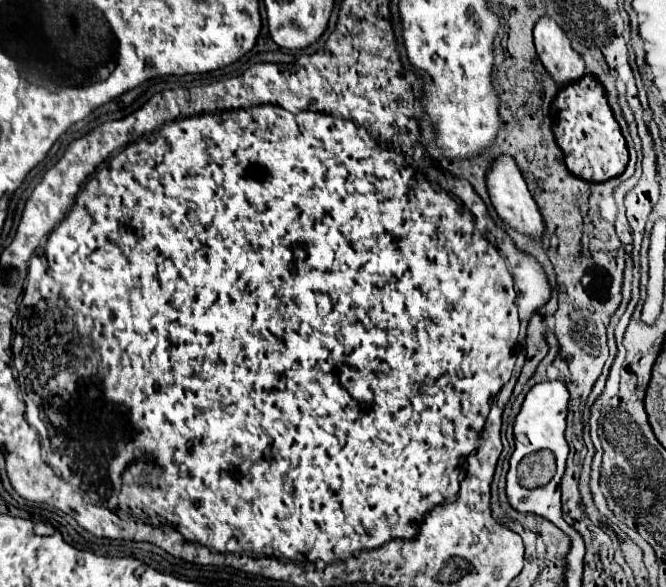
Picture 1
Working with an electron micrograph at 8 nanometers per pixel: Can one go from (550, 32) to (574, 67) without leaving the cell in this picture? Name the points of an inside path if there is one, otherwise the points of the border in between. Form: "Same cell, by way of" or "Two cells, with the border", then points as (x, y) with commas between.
Same cell, by way of (562, 51)

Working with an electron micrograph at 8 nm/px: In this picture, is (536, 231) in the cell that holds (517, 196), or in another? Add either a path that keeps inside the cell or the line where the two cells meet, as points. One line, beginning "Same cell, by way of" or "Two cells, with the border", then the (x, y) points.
Same cell, by way of (526, 214)

